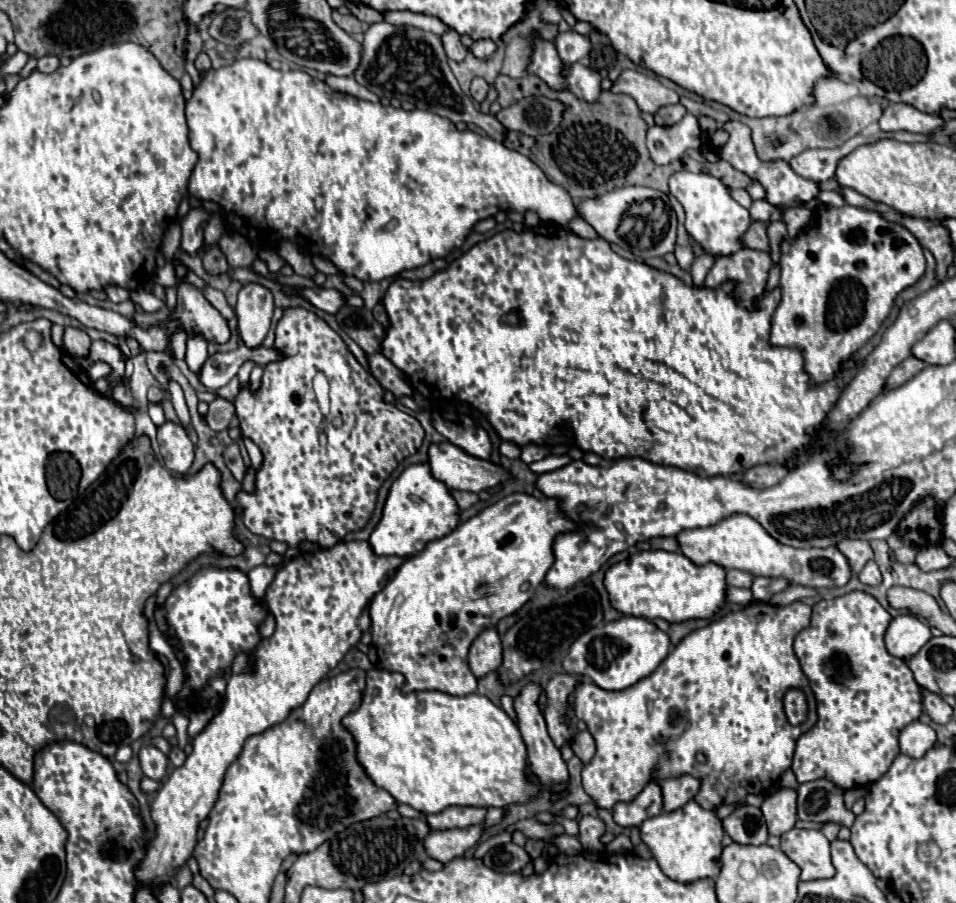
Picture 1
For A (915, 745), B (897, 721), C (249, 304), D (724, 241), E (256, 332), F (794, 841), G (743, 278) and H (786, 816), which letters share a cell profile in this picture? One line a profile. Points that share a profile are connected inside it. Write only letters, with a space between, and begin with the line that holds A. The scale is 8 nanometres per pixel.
A
B
C E
D
F
G
H

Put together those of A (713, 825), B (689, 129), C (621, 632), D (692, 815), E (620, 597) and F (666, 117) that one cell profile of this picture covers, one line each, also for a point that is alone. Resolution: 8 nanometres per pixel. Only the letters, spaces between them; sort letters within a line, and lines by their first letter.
A D
B
C
E
F

